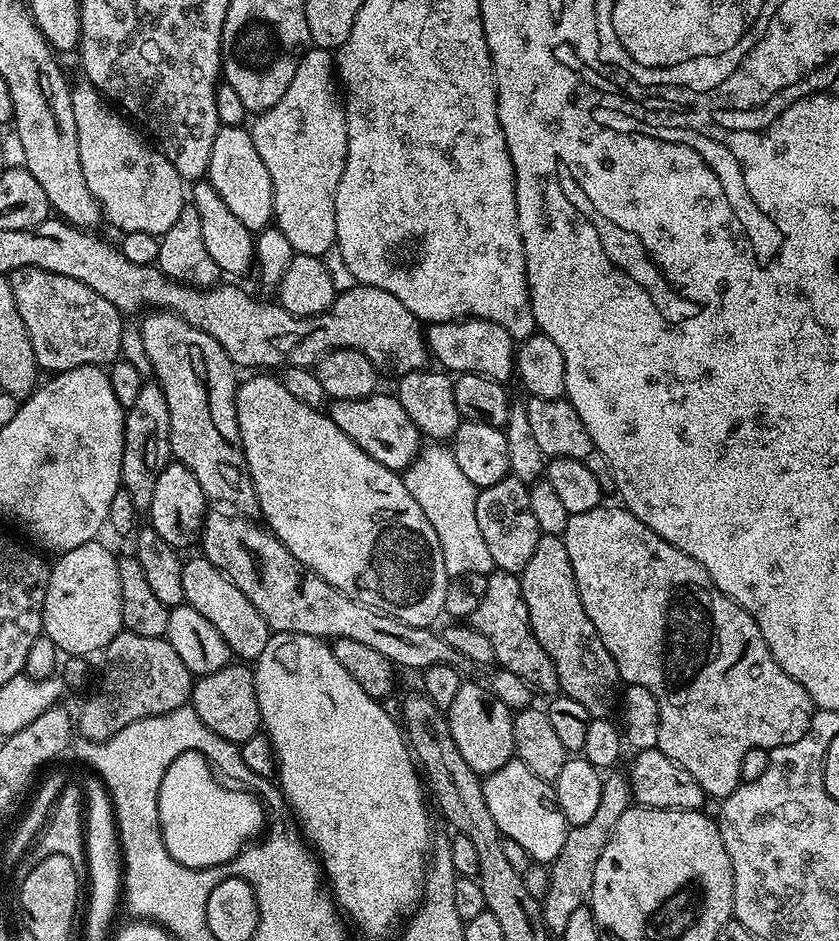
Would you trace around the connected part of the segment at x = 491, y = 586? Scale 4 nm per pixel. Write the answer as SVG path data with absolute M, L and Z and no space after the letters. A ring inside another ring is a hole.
M496 570L488 576L486 594L478 602L476 609L472 611L470 623L482 634L486 634L486 638L490 638L496 655L495 663L499 667L510 670L510 674L518 674L518 678L522 678L527 682L528 687L537 693L556 694L560 692L554 662L550 662L550 654L542 650L538 638L532 636L520 581L513 573Z

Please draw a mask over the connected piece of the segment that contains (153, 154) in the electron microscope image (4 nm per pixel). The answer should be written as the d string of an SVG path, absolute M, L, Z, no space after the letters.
M77 80L71 89L74 126L78 126L78 158L82 162L82 178L86 178L90 194L100 203L103 219L120 228L121 233L163 236L184 209L185 180L160 149L149 143L89 80Z

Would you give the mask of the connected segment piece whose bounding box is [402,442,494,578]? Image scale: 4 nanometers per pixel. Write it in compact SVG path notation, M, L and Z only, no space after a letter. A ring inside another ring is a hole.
M440 442L425 443L412 463L403 469L402 475L406 490L410 490L414 502L422 506L422 514L426 514L430 526L434 526L434 534L438 534L438 546L442 546L442 558L446 562L449 577L455 578L462 574L488 576L494 565L490 549L482 538L482 530L478 530L478 489L470 482L470 478L466 478L466 474L462 474L451 447Z

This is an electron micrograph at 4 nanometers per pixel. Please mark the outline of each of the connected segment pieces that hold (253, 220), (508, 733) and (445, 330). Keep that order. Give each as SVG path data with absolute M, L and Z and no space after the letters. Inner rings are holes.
M221 126L214 138L214 150L210 150L210 166L206 180L214 186L214 190L218 190L218 198L226 202L226 207L238 217L238 222L242 222L242 226L249 228L253 234L261 233L273 223L270 170L266 170L262 157L258 155L258 150L254 150L252 134L247 127L225 128Z
M461 683L458 694L454 694L454 702L446 709L450 734L454 734L454 742L462 753L462 758L470 765L476 775L483 778L494 770L502 770L508 760L513 759L514 730L512 729L513 711L507 708L483 683Z
M469 318L467 320L451 320L450 322L442 322L441 324L428 324L426 339L431 359L433 361L437 360L440 363L437 365L449 373L463 374L465 372L473 372L479 376L485 376L491 380L501 382L508 382L508 379L513 379L516 367L517 345L514 343L511 334L506 330L502 330L502 326L498 326L498 322Z

